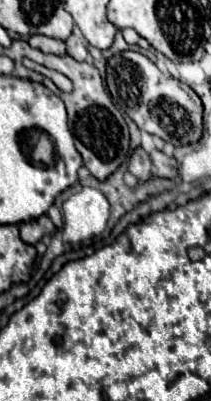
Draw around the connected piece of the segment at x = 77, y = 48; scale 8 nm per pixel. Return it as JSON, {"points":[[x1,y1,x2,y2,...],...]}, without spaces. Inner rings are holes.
{"points":[[77,27,73,31,73,35,65,41,65,45,67,45,67,55,71,55,75,61,87,61,87,55,89,55,87,41]]}

